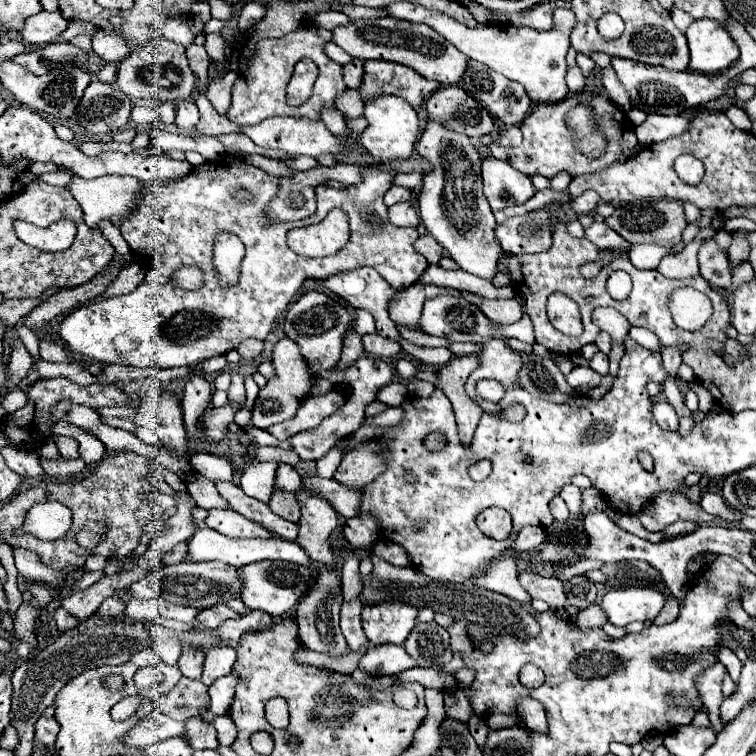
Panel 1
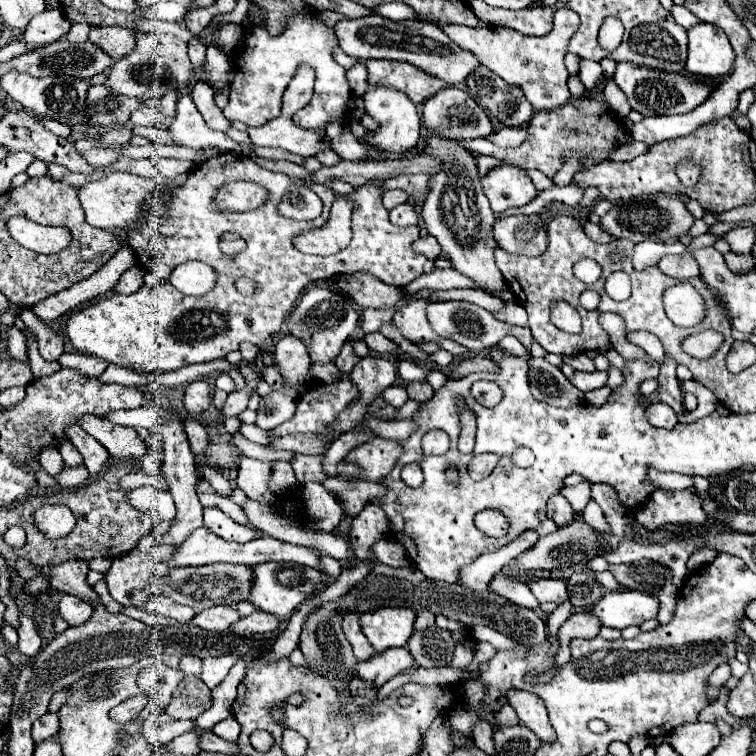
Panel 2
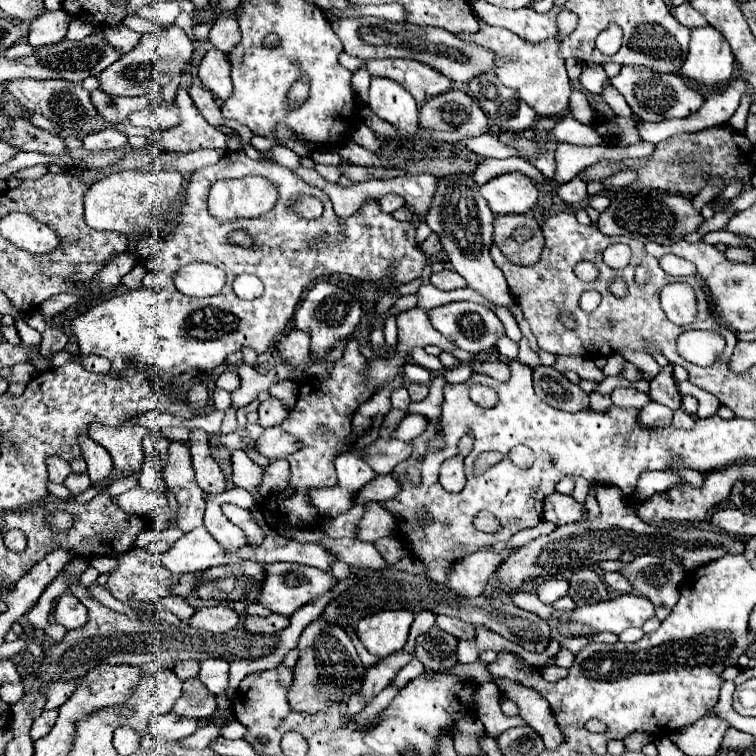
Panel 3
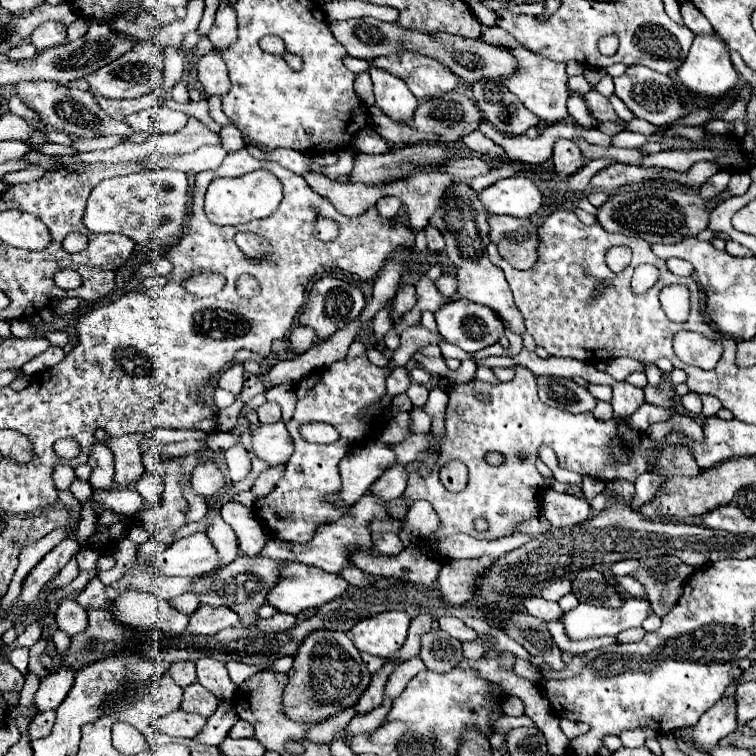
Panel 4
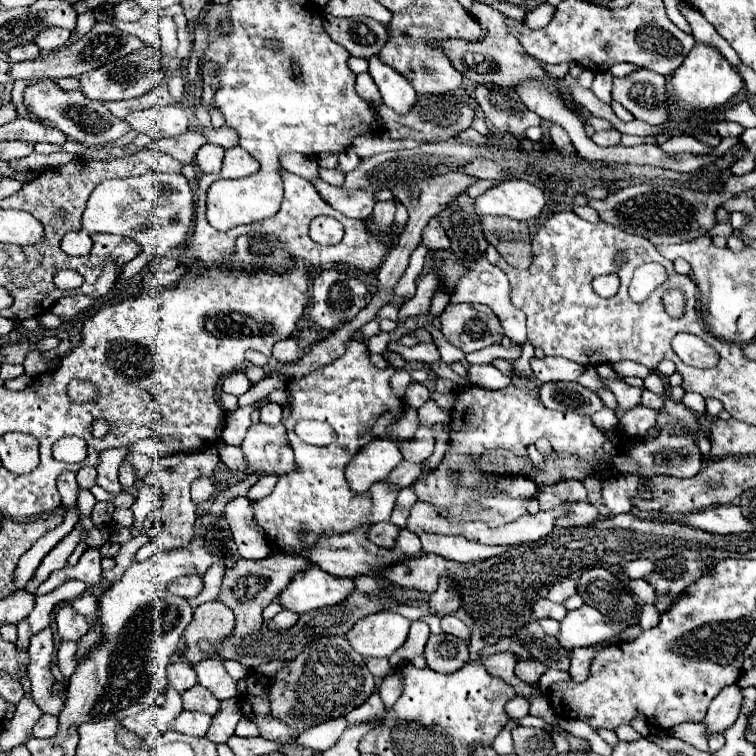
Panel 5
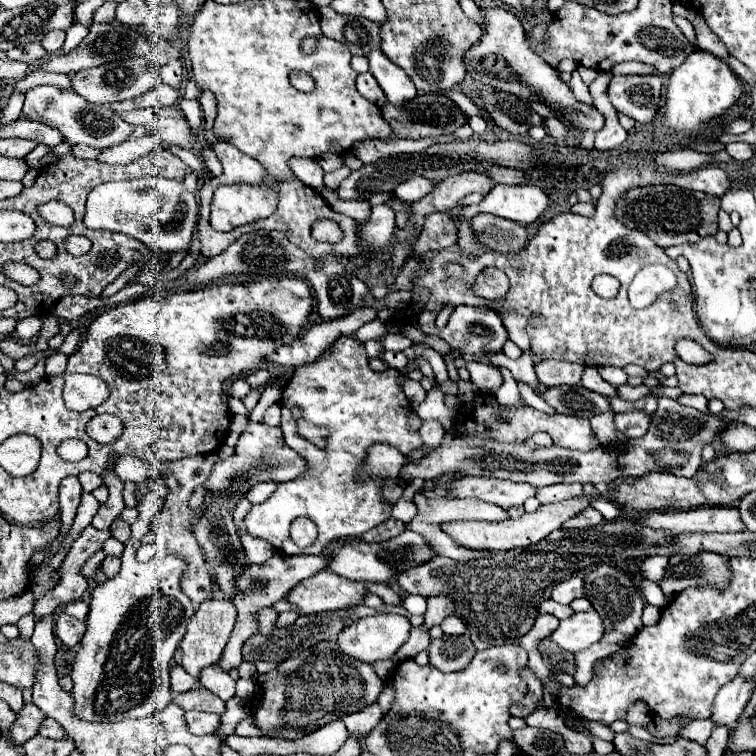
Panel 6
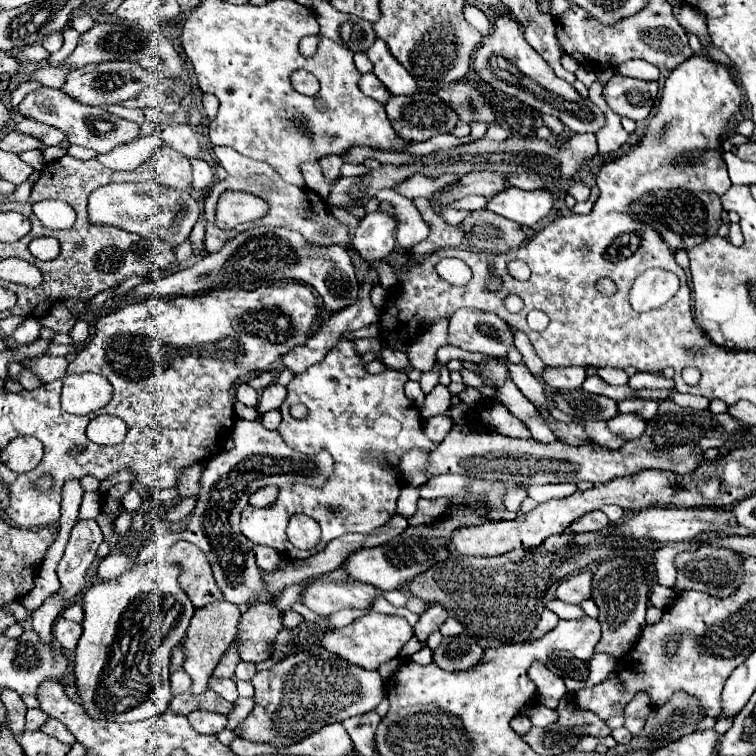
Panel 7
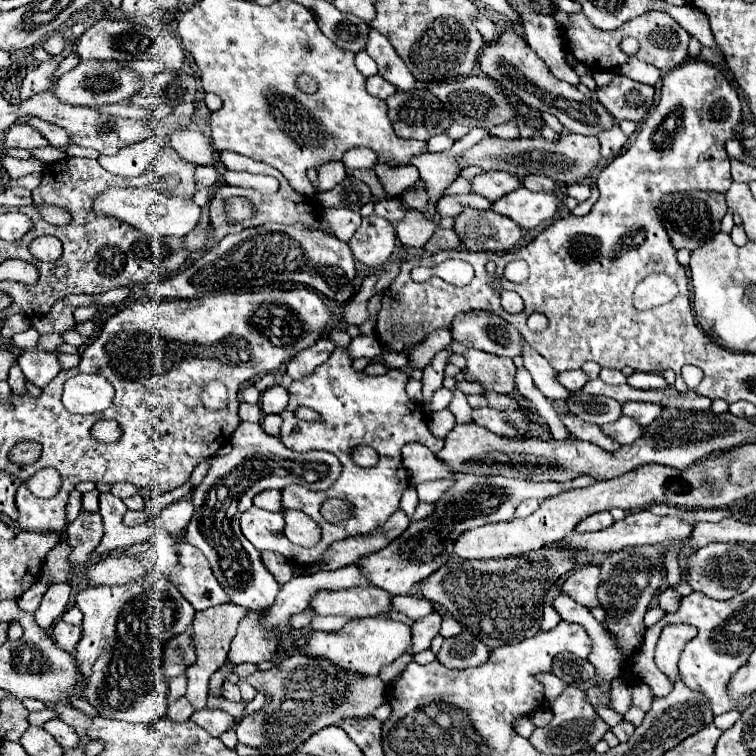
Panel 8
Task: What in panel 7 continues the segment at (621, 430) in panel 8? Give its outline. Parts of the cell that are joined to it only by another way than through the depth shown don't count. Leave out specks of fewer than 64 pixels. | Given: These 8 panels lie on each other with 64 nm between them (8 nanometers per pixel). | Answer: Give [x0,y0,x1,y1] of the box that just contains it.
[608,414,646,440]

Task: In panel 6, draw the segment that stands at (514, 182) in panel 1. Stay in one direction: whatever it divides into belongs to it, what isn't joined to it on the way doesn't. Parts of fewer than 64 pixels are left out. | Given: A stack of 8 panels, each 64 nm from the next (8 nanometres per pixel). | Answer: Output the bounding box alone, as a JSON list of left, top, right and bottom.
[452,184,548,224]

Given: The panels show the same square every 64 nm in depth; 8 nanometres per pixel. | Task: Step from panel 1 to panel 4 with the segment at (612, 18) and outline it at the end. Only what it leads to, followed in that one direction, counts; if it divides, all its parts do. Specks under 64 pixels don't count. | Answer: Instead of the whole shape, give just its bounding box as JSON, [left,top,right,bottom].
[598,34,618,56]

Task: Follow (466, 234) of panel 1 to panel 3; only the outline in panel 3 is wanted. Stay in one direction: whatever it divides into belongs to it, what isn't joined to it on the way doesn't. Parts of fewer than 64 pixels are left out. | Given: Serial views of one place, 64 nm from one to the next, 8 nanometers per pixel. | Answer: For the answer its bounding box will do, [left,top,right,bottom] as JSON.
[424,174,514,308]

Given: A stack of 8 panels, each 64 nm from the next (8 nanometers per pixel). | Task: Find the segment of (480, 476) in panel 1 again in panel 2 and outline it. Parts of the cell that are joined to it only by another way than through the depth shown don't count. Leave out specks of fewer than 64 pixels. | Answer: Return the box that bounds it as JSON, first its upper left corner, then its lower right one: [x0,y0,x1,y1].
[468,454,496,478]

